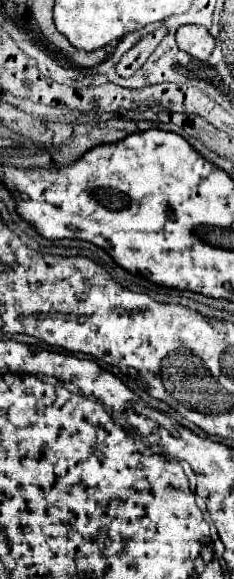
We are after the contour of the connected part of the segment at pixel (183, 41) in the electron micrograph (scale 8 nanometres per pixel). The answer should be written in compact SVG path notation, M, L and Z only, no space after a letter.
M182 25L176 31L176 43L182 51L200 61L206 61L216 47L212 35L202 25Z

